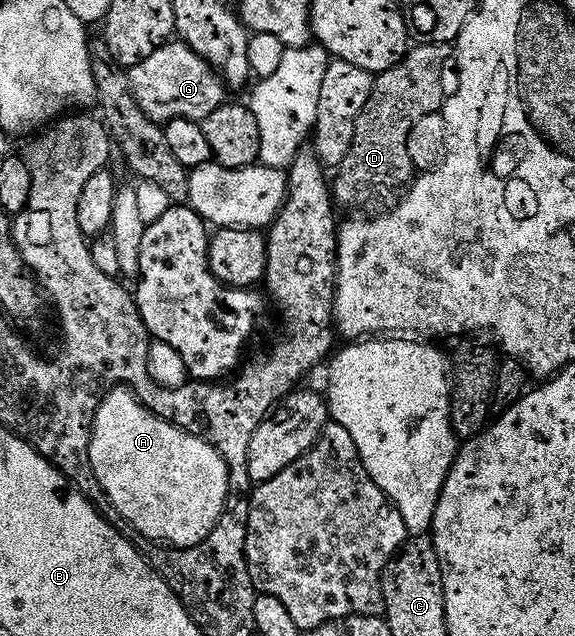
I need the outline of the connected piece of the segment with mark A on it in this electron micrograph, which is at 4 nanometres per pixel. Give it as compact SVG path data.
M113 387L100 399L93 416L89 435L88 462L90 473L104 488L108 501L141 533L152 541L165 541L177 550L198 544L216 526L228 488L228 465L208 441L193 437L176 425L162 421L157 413L148 410L127 388Z

